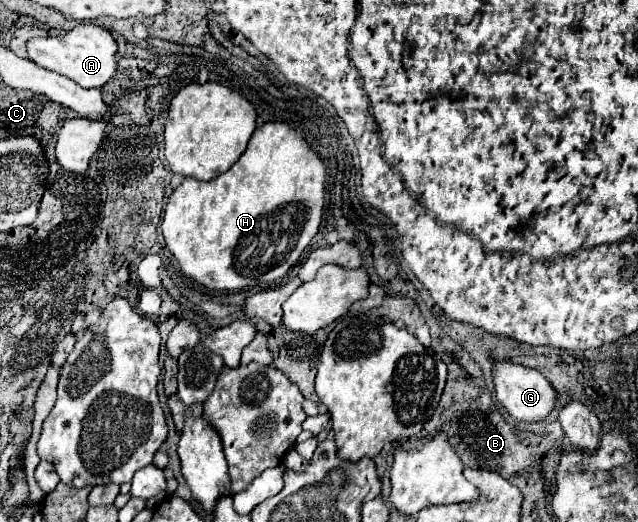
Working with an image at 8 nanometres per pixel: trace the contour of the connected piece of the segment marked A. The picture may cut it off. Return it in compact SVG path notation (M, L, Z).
M80 24L64 36L34 38L28 42L28 56L32 62L74 80L82 88L100 88L116 74L116 50L118 44L112 32L96 24Z

